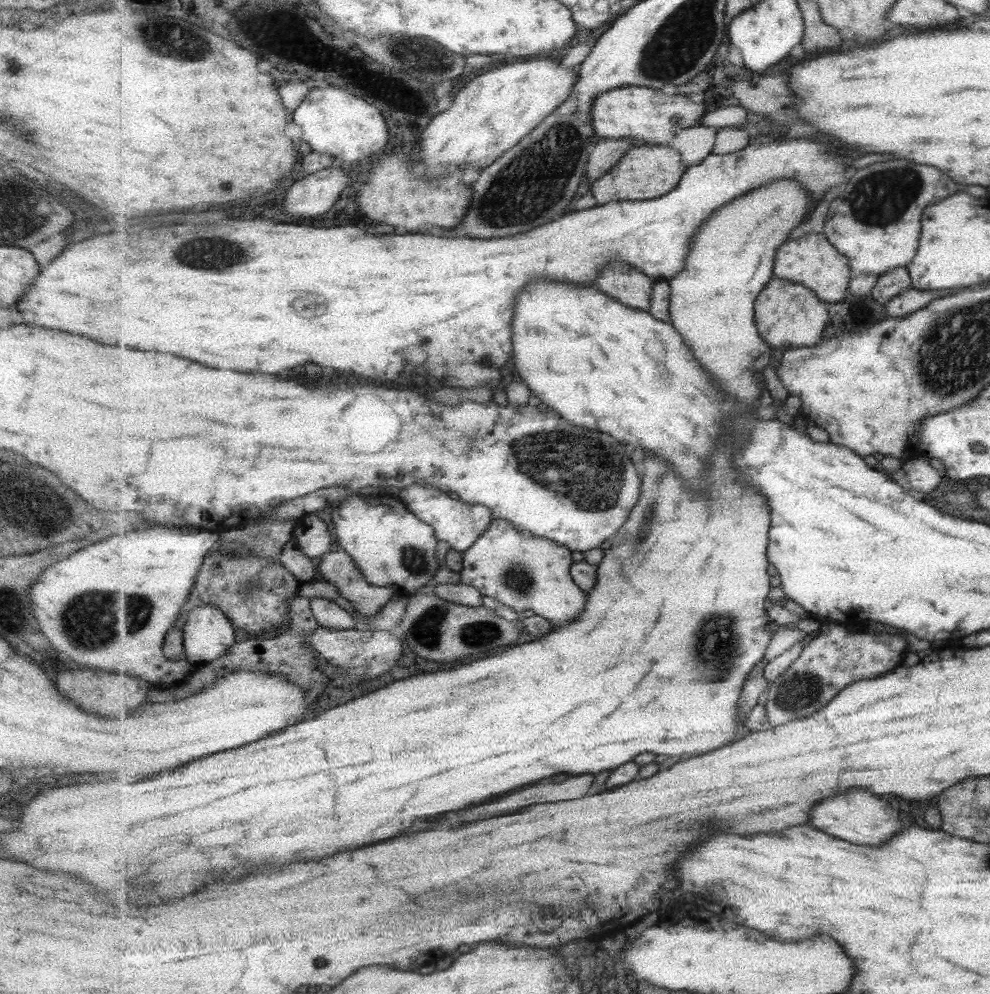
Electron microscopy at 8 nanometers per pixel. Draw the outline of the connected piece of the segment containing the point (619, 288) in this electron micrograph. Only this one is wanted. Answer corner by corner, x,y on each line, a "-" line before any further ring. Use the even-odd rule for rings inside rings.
613,261
609,267
601,270
595,286
605,294
639,310
650,312
654,297
654,281
637,267
631,267
623,261

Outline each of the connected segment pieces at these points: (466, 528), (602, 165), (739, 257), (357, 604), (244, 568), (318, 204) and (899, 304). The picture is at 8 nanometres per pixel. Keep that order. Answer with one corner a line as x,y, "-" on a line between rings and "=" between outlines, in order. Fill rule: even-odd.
409,486
401,490
399,498
403,498
402,501
413,514
433,526
438,540
447,542
451,549
462,553
469,550
485,534
495,519
488,506
466,503
461,498
456,500
439,487
=
635,138
601,139
594,147
593,158
590,158
587,170
589,183
607,175
629,149
639,144
=
781,180
763,190
759,188
737,198
737,202
731,202
729,206
717,210
713,218
701,228
693,242
693,252
687,260
685,272
677,274
677,277
669,282
672,287
672,325
683,335
701,364
717,378
717,384
721,384
719,388
737,396
749,408
755,408
755,402
761,392
765,392
767,384
763,379
763,369
767,365
773,365
769,362
771,358
775,358
775,349
760,335
755,302
761,290
765,290
773,278
777,248
785,242
785,238
789,238
793,226
797,228
801,224
807,208
809,194
801,188
797,180
=
343,548
328,552
319,563
321,576
340,590
361,616
372,619
395,596
394,588
372,585
=
213,552
207,556
201,567
195,590
202,603
219,606
236,628
241,628
250,634
260,634
263,630
281,628
281,626
285,626
285,622
291,620
292,602
289,600
293,601
297,596
300,596
301,586
301,581
279,559
272,561
254,557
253,554
246,556
244,553
238,555
231,552
=
329,167
291,185
285,210
297,216
319,216
337,206
343,190
349,188
351,176
341,168
=
911,288
890,300
886,307
890,317
906,318
926,307
929,300
941,298
941,296
947,296
947,294
949,294
947,290
917,290

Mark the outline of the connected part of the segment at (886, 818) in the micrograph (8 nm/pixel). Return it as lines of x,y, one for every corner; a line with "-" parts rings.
853,790
849,792
849,796
837,796
835,800
825,800
821,802
815,810
813,810
813,826
817,826
819,830
825,830
827,834
833,834
837,838
845,838
849,842
857,842
857,844
871,844
871,846
879,846
889,842
895,834
899,834
903,830
903,822
901,822
901,812
895,810
891,806
891,812
885,812
887,802
877,798
871,792
865,790

